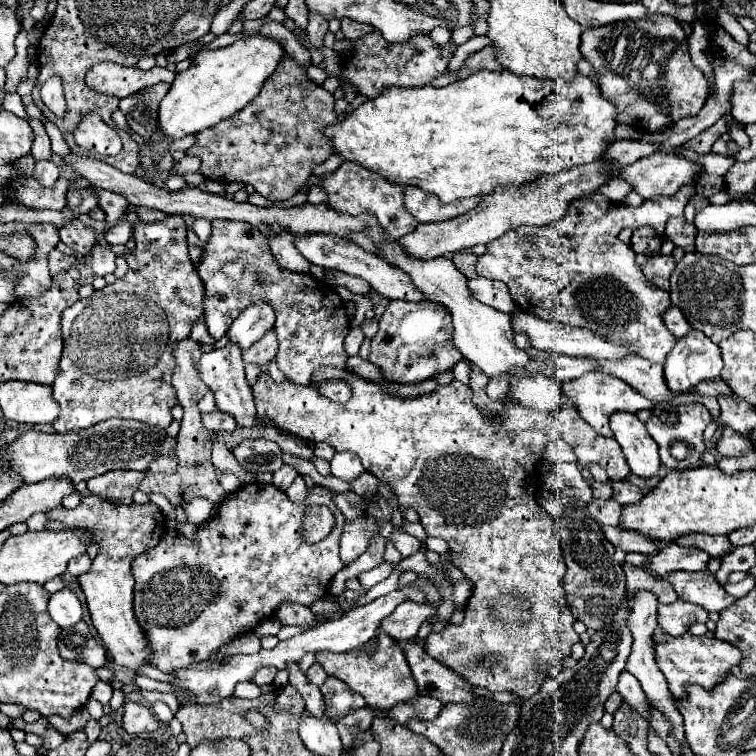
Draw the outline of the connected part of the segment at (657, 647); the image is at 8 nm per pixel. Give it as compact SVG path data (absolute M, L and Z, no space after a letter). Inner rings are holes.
M656 631L652 639L654 639L654 659L660 667L660 671L664 673L664 677L668 681L668 689L674 699L684 697L686 683L696 683L706 689L712 689L726 675L730 675L730 667L740 665L740 659L742 659L740 651L734 645L724 643L716 637L714 639L708 639L706 635L694 637L690 633L684 633L680 637L672 637L672 635Z

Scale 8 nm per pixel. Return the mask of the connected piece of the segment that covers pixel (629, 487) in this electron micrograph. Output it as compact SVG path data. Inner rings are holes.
M612 481L612 489L614 489L612 499L618 501L620 505L630 505L630 503L636 503L644 497L642 489L632 485L630 481Z

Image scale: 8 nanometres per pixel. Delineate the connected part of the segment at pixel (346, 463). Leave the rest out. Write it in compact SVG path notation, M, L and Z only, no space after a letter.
M348 451L336 453L334 459L330 461L330 465L332 465L332 475L342 479L342 481L348 481L348 483L358 479L364 473L360 459L354 453L348 453Z

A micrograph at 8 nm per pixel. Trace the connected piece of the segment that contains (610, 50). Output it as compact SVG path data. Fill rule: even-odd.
M646 13L640 19L616 21L612 25L584 29L580 43L582 57L594 67L598 75L598 85L602 97L608 97L618 111L618 123L632 125L640 131L660 131L670 121L684 117L694 117L708 99L708 83L700 69L694 67L688 55L688 39L684 29L668 15L650 15ZM670 41L672 51L664 57L662 63L656 63L658 73L654 77L646 75L646 63L656 61L656 49Z

